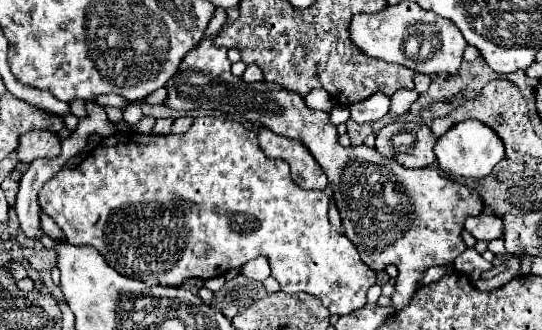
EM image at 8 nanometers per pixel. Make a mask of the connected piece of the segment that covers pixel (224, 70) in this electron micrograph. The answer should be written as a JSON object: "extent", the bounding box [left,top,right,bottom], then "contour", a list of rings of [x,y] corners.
{"extent":[167,39,483,307],"contour":[[[203,39],[185,59],[181,61],[181,67],[177,69],[177,77],[173,77],[167,83],[169,97],[167,105],[171,109],[211,109],[221,111],[227,117],[241,117],[257,125],[265,125],[271,131],[285,135],[289,139],[301,141],[311,155],[317,159],[317,163],[323,167],[329,183],[333,185],[333,199],[341,213],[343,229],[347,237],[357,247],[361,261],[367,263],[373,271],[383,271],[389,263],[395,263],[399,269],[395,291],[391,295],[391,307],[407,307],[419,279],[423,277],[423,269],[433,265],[445,265],[447,261],[457,259],[465,251],[465,243],[461,239],[463,221],[471,215],[483,213],[483,201],[473,191],[467,189],[461,183],[451,181],[449,177],[441,175],[437,167],[425,167],[425,169],[405,169],[395,159],[385,159],[375,149],[369,149],[365,145],[359,147],[341,147],[337,143],[337,129],[329,123],[329,115],[321,111],[313,111],[305,107],[303,97],[289,91],[269,91],[261,83],[245,83],[241,77],[231,75],[231,63],[227,59],[227,49],[215,47],[211,39]]]}

